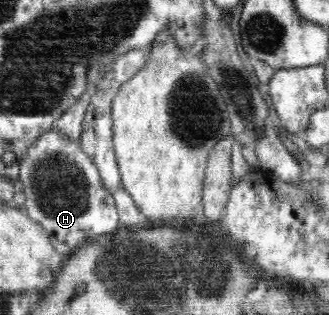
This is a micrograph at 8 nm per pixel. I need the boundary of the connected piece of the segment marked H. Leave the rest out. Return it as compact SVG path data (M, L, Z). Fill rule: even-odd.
M49 129L23 154L18 182L19 190L25 194L21 208L49 233L50 242L59 255L67 257L84 242L119 229L114 196L101 185L99 170L87 158L79 141L68 141L66 135Z

